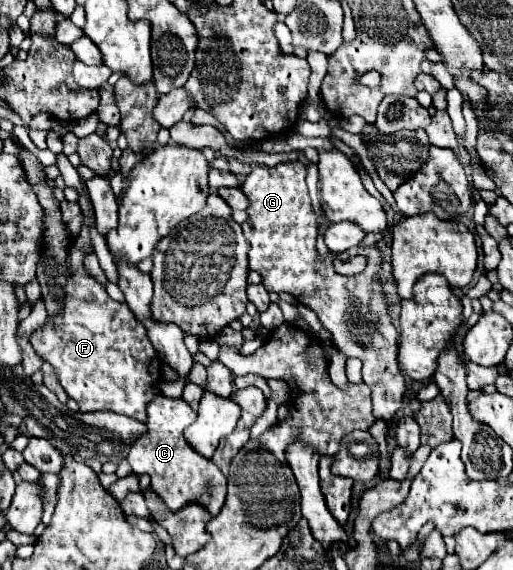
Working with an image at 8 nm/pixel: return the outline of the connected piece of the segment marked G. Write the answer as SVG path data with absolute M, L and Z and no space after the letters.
M288 161L280 163L272 169L252 165L252 171L248 177L240 183L242 193L250 201L248 211L248 221L242 223L244 237L250 241L250 269L258 271L264 279L264 287L268 291L286 291L298 299L298 303L310 307L316 311L324 327L332 333L332 343L338 351L342 351L346 357L358 357L364 363L364 383L372 389L372 413L376 419L386 421L386 433L390 433L394 417L400 407L406 405L406 383L398 367L398 331L392 325L388 317L388 301L382 293L382 285L378 281L378 271L380 271L380 249L378 247L354 247L350 251L340 253L342 261L348 261L350 257L364 255L368 259L368 265L362 273L358 275L338 275L332 265L332 255L322 257L316 251L316 219L314 219L314 209L310 205L310 195L306 189L306 167L300 161Z

